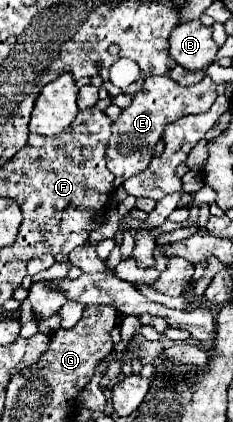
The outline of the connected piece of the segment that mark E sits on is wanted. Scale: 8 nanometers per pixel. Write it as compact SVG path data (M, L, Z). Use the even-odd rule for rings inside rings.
M151 76L143 82L143 86L133 94L133 102L121 110L121 116L111 124L111 138L107 140L107 168L113 176L131 178L141 174L149 162L153 160L155 144L161 140L167 124L179 120L187 114L207 112L215 102L215 84L209 76L205 76L199 84L183 88L167 76Z

